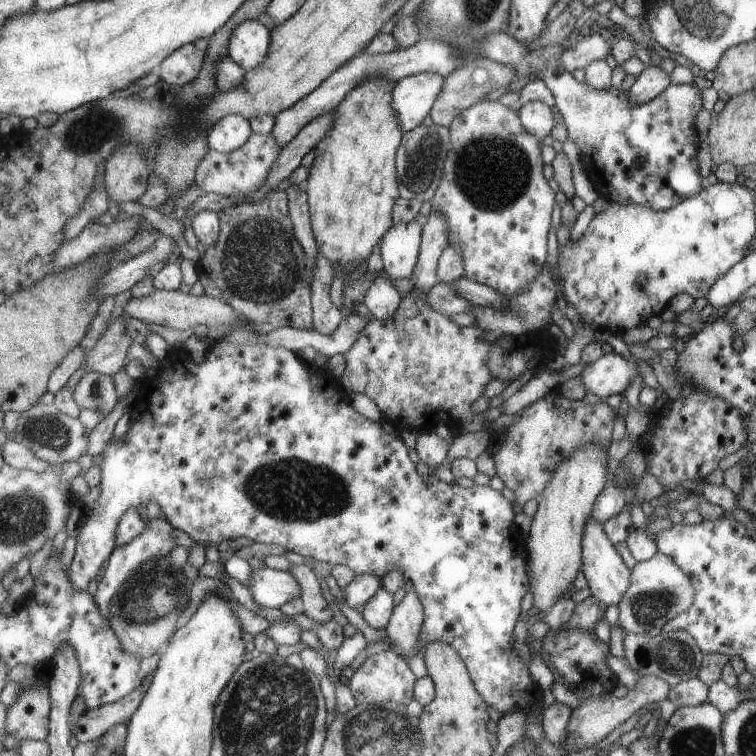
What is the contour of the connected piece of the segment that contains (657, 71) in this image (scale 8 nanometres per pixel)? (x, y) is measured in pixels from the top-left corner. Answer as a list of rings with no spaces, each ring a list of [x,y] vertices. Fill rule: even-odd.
[[[649,64],[635,77],[629,88],[630,101],[632,104],[643,104],[665,90],[669,83],[670,75],[667,75],[659,65]]]

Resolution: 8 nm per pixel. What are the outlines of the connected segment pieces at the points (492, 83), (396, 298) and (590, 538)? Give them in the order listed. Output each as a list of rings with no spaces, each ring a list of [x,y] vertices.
[[[483,56],[471,59],[468,63],[444,77],[441,90],[428,112],[432,122],[442,127],[448,127],[451,120],[463,109],[483,100],[483,96],[487,93],[502,86],[507,86],[514,73],[513,65],[501,64]]]
[[[382,276],[376,277],[362,300],[372,318],[377,320],[391,318],[401,301],[402,296],[398,290]]]
[[[589,516],[585,524],[585,532],[582,540],[583,566],[582,572],[586,580],[586,586],[605,608],[618,604],[623,594],[629,588],[630,568],[623,562],[621,555],[615,550],[614,543],[607,538],[603,525]]]

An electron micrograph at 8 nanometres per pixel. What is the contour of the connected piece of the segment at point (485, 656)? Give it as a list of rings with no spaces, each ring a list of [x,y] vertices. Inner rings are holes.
[[[223,340],[212,342],[206,348],[205,360],[196,364],[188,356],[181,358],[177,351],[172,350],[167,355],[162,366],[153,376],[142,377],[147,382],[138,389],[137,398],[132,406],[133,410],[141,410],[139,418],[131,422],[131,428],[121,440],[114,440],[113,436],[109,444],[95,463],[101,465],[102,483],[99,486],[99,498],[85,509],[86,522],[78,535],[78,545],[74,561],[68,570],[71,582],[82,591],[89,590],[89,584],[99,576],[103,562],[113,552],[116,546],[114,533],[116,532],[115,520],[131,506],[136,508],[140,504],[146,504],[149,499],[155,500],[160,507],[161,514],[170,522],[174,529],[178,529],[187,535],[193,542],[212,542],[217,545],[223,540],[236,539],[239,536],[249,538],[253,542],[261,544],[276,544],[287,551],[295,552],[307,559],[321,560],[327,564],[343,564],[348,566],[355,575],[373,575],[380,581],[384,574],[393,569],[400,569],[404,578],[408,581],[408,588],[412,588],[417,598],[422,603],[425,616],[422,620],[421,633],[418,638],[418,654],[421,656],[425,646],[433,641],[443,641],[450,644],[462,657],[463,662],[470,670],[471,678],[474,679],[476,690],[487,704],[497,709],[500,714],[514,713],[519,708],[525,708],[527,704],[533,704],[541,692],[539,686],[529,676],[528,666],[517,660],[513,650],[513,638],[511,630],[517,622],[519,614],[519,602],[529,586],[528,574],[525,574],[525,544],[513,534],[513,510],[511,502],[507,502],[500,492],[483,485],[471,485],[459,487],[454,483],[439,481],[434,475],[421,476],[415,472],[413,462],[409,462],[407,450],[403,442],[394,433],[385,434],[381,424],[372,422],[357,414],[349,404],[343,404],[345,400],[337,400],[339,381],[331,377],[331,373],[323,367],[313,369],[312,380],[305,382],[305,366],[297,362],[297,356],[283,347],[270,347],[267,345],[235,345]]]

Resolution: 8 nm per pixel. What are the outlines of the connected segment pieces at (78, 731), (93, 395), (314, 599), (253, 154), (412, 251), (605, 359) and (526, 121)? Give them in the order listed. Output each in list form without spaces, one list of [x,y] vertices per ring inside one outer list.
[[[139,686],[124,694],[118,701],[97,708],[82,708],[76,712],[74,734],[80,743],[88,743],[102,737],[108,728],[121,722],[127,722],[143,698]]]
[[[87,372],[74,388],[74,399],[82,409],[93,408],[109,413],[115,398],[113,377],[100,372]]]
[[[292,564],[289,574],[294,576],[301,587],[299,596],[303,607],[301,613],[307,615],[307,618],[314,621],[316,625],[331,620],[331,608],[329,608],[325,598],[321,595],[319,579],[317,579],[311,567],[303,564]]]
[[[252,132],[250,137],[238,148],[228,153],[210,151],[198,162],[194,182],[198,189],[205,193],[238,197],[238,194],[250,193],[263,185],[269,174],[270,166],[279,158],[279,149],[274,138],[269,135],[260,135]]]
[[[410,220],[396,223],[387,229],[379,244],[382,270],[391,279],[409,278],[418,262],[419,242],[422,242],[422,226]]]
[[[610,351],[600,354],[593,362],[579,366],[572,373],[581,378],[587,392],[604,400],[613,394],[622,395],[630,382],[639,376],[637,359],[625,359],[623,355]]]
[[[528,101],[521,105],[518,118],[527,132],[535,138],[545,138],[556,124],[556,114],[540,101]]]

